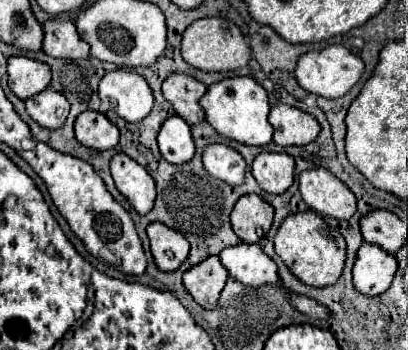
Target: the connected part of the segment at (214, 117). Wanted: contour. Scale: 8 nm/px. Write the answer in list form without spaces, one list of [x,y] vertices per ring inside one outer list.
[[[227,77],[207,89],[207,95],[201,99],[201,107],[205,111],[207,123],[213,125],[213,129],[237,143],[251,145],[251,147],[263,147],[273,143],[273,127],[269,123],[269,97],[267,91],[251,77]]]

